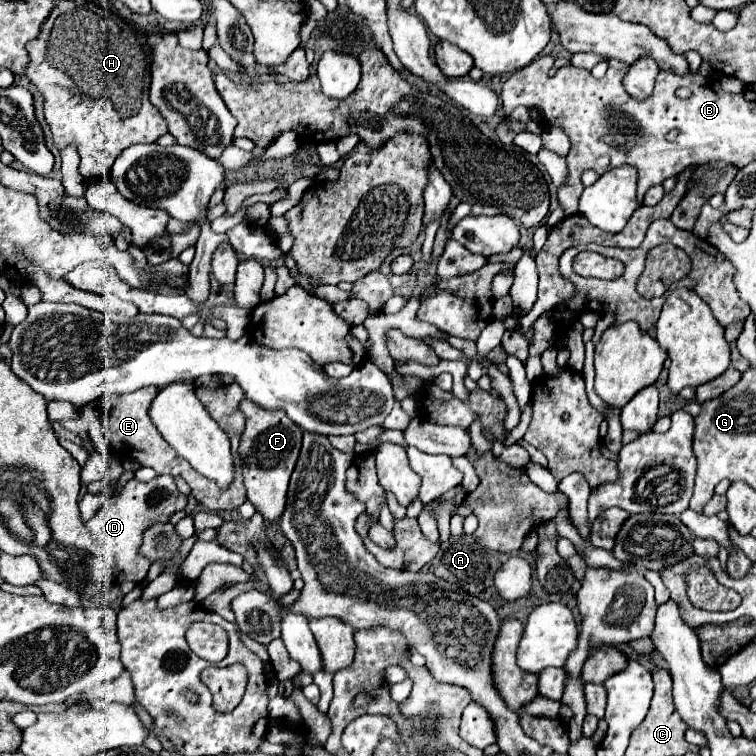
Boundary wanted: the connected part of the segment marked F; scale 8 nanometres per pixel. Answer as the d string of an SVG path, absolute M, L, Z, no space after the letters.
M247 398L241 402L241 410L247 416L247 426L239 444L239 454L245 460L243 478L247 486L247 500L251 500L251 504L263 514L265 520L273 522L279 520L285 508L287 484L301 450L303 430L293 420L289 420L285 412L259 408Z

